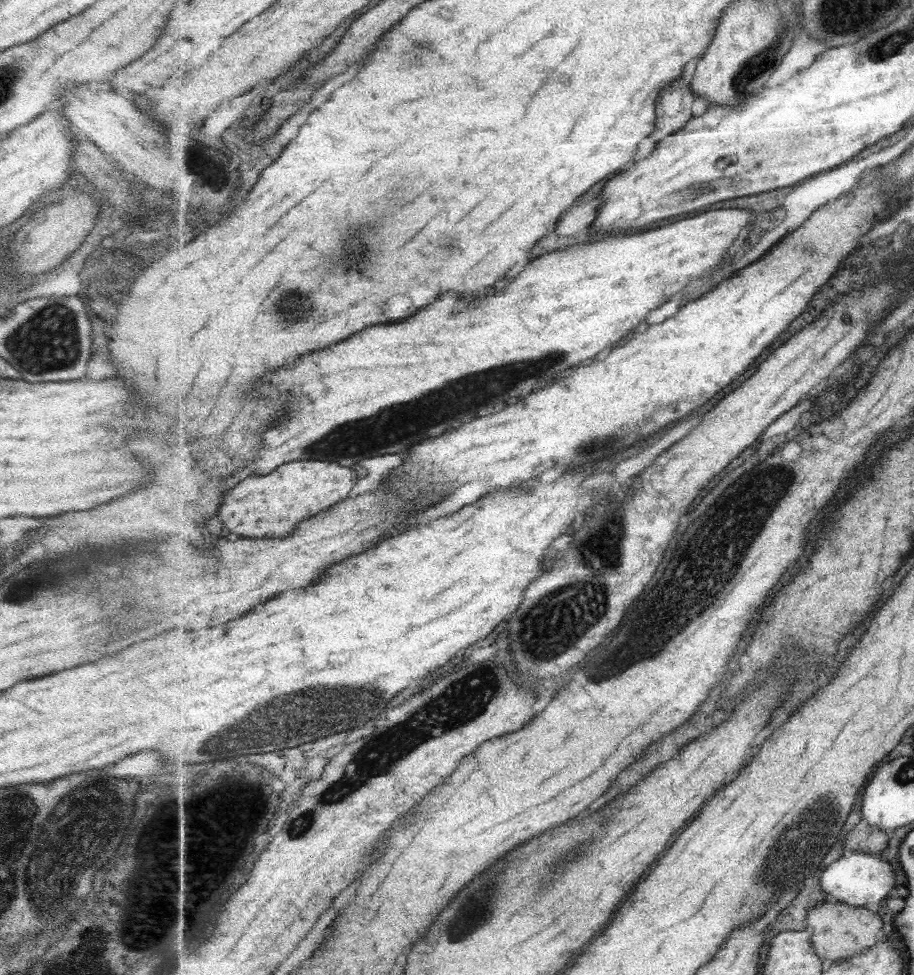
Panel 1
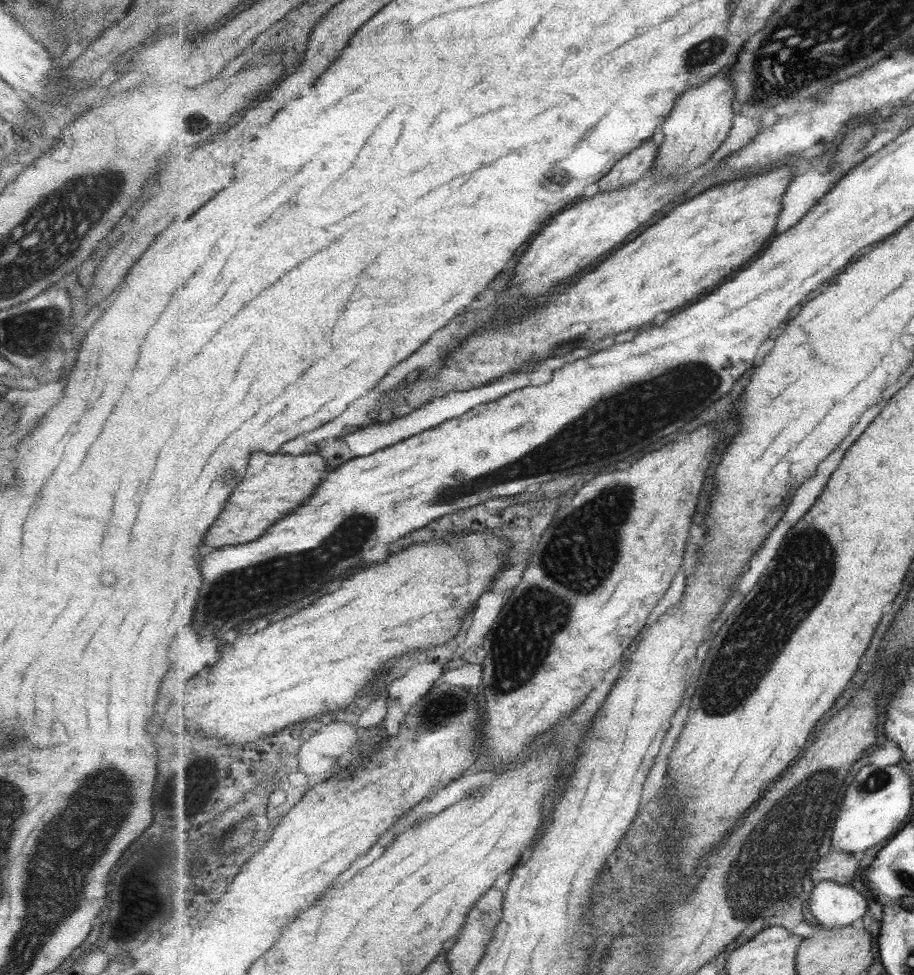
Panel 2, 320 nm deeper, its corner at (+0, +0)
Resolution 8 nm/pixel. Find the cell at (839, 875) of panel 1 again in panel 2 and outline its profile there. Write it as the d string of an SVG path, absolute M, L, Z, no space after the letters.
M833 881L814 886L807 902L818 926L829 930L860 924L869 910L863 894L859 894L853 886Z

